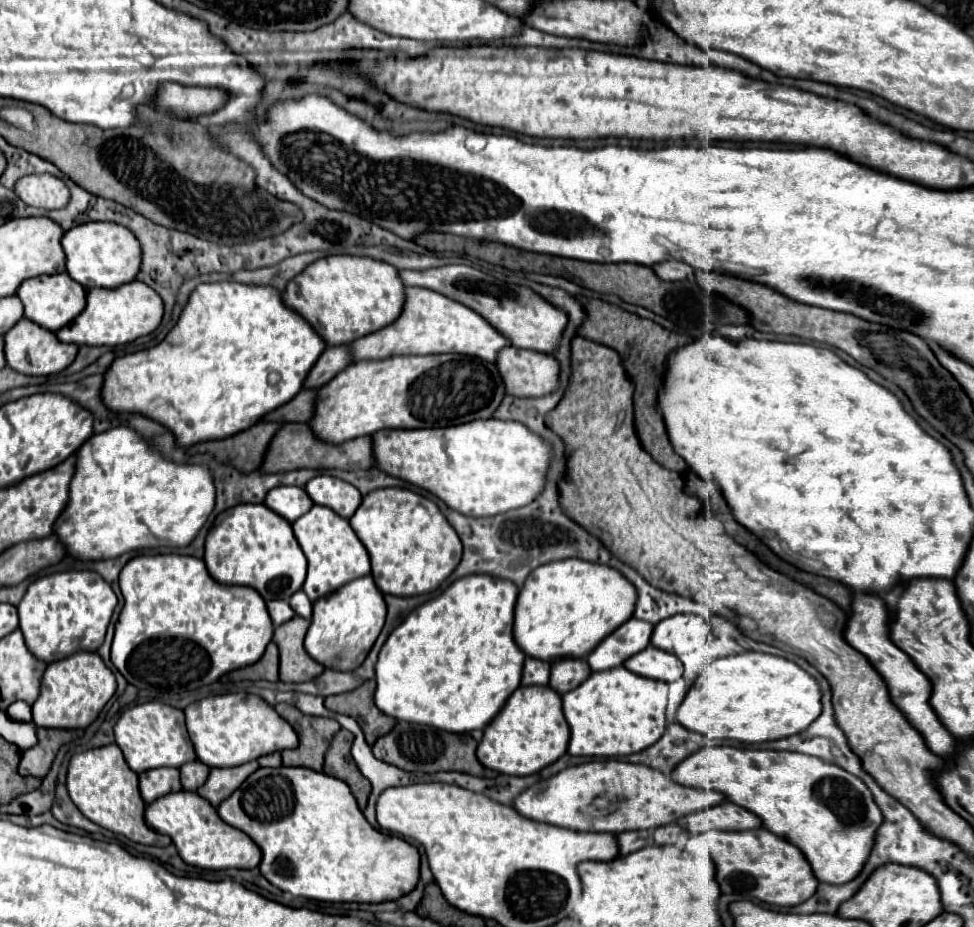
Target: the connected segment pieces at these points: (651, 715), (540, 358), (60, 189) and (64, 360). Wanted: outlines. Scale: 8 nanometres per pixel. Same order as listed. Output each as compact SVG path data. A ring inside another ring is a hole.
M624 667L592 673L582 685L562 695L564 717L570 725L568 753L586 755L586 757L620 757L620 755L638 753L654 745L666 729L666 717L664 717L666 701L668 701L668 683L664 681L652 681L648 677L640 677Z
M508 347L500 351L496 365L514 397L544 397L558 389L560 363L552 355Z
M48 173L22 177L16 183L14 191L26 205L48 209L48 211L64 209L70 201L70 189L66 187L66 183Z
M20 319L6 335L4 335L4 355L6 355L6 367L12 371L24 373L24 375L52 375L66 369L78 353L78 345L64 345L56 341L56 335L48 329L42 329L40 325Z

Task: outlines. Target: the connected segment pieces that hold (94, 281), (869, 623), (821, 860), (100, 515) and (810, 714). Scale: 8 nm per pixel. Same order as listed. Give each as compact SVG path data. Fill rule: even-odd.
M84 223L64 233L62 249L66 253L66 273L84 289L114 289L134 281L140 271L140 243L122 225L116 223Z
M856 595L852 603L852 617L848 621L848 633L844 633L844 637L848 637L848 643L854 649L860 649L860 653L864 653L872 661L874 669L884 677L892 703L902 711L902 715L908 721L912 721L912 727L922 735L926 747L944 759L958 753L954 737L948 733L948 729L944 729L944 725L938 721L934 709L928 703L932 691L928 677L924 677L924 673L916 669L914 661L904 651L892 645L892 639L888 635L886 603L878 595Z
M704 747L692 757L686 757L672 771L672 781L684 787L700 787L720 791L732 803L752 811L760 817L762 827L770 829L774 835L784 837L792 845L800 847L808 863L812 865L816 879L822 883L842 885L860 873L864 861L870 855L874 833L882 823L882 813L876 807L868 787L852 773L840 769L838 765L820 761L812 755L802 755L794 751L750 751L736 747Z
M124 425L92 435L80 449L80 469L72 481L68 513L56 521L56 535L70 555L80 559L114 559L122 553L152 547L186 547L194 541L216 503L214 473L208 465L184 465L166 459L142 433Z
M746 651L708 663L686 693L676 719L708 739L764 743L804 731L820 711L820 687L812 675L784 657Z

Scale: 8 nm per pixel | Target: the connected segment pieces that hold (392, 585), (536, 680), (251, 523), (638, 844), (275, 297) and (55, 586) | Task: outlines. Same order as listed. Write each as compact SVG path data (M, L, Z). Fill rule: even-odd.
M388 487L370 491L350 517L350 525L368 549L372 577L382 593L410 597L434 591L462 559L460 537L438 505L410 489Z
M526 657L522 685L548 685L548 677L550 677L550 663L548 661Z
M262 503L236 505L216 517L206 537L204 563L218 583L254 587L266 601L288 601L306 579L306 557L292 533L292 525Z
M632 831L632 833L620 833L616 835L616 841L618 841L618 849L620 849L620 855L626 855L626 853L634 853L642 847L646 847L646 837L642 837L638 831Z
M236 281L202 283L190 293L188 303L182 309L178 323L170 329L170 333L166 335L166 339L162 343L158 343L146 351L118 357L110 365L110 369L106 371L106 377L104 377L104 401L108 401L108 405L112 405L112 409L136 409L136 413L144 413L146 417L152 417L154 421L160 421L162 425L168 425L168 429L174 431L180 445L194 445L194 443L210 441L210 439L224 439L224 437L236 435L236 433L256 425L264 415L286 405L296 393L300 393L304 389L304 379L308 377L310 369L316 365L316 361L324 353L324 349L326 349L326 343L320 339L320 335L312 329L312 325L308 321L304 321L300 317L300 313L296 313L294 309L290 309L284 303L282 293L276 287L236 283Z
M62 571L46 575L28 585L20 605L20 629L28 649L42 661L52 663L72 655L78 649L96 651L104 637L118 597L96 571Z

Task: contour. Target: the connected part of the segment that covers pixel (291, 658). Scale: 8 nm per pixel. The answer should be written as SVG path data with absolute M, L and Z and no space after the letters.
M296 615L292 621L286 621L274 631L274 643L280 649L280 681L284 683L312 681L324 671L324 667L304 649L308 625L308 619Z

